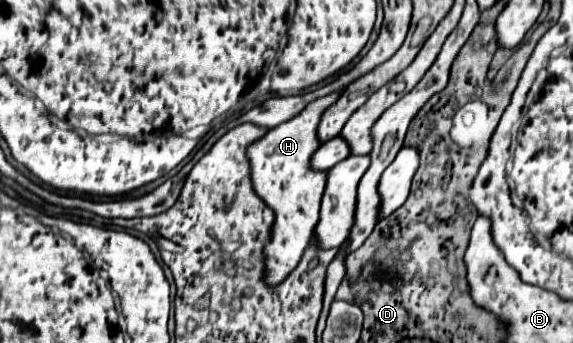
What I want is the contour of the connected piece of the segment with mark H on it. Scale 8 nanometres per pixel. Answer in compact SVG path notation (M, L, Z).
M342 91L330 93L318 101L312 101L306 105L302 113L298 113L294 119L274 127L270 133L266 133L262 139L252 143L248 147L248 159L252 167L252 181L256 193L274 209L276 221L272 225L272 237L266 247L266 277L264 281L268 285L282 283L288 273L298 265L306 245L310 243L314 225L320 217L320 199L326 187L328 171L314 171L310 167L310 157L316 153L320 141L318 141L318 121Z

